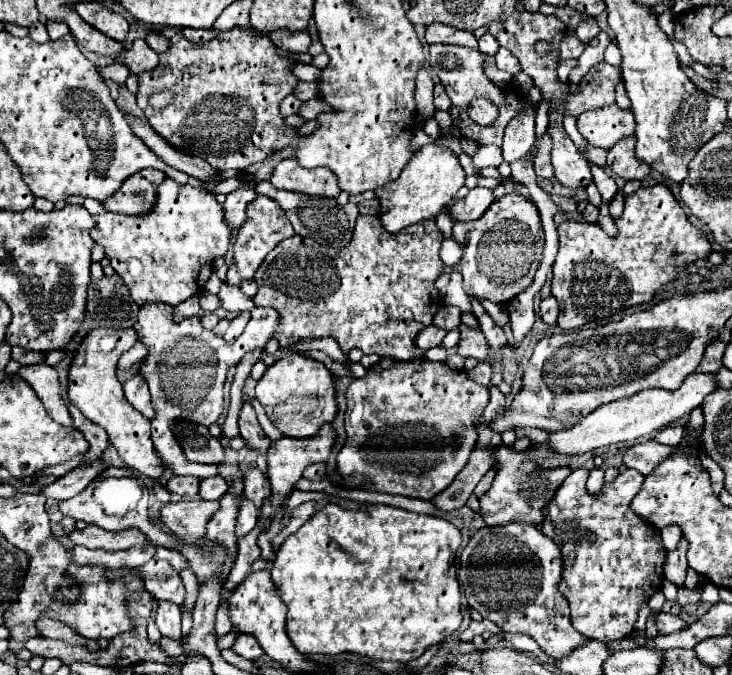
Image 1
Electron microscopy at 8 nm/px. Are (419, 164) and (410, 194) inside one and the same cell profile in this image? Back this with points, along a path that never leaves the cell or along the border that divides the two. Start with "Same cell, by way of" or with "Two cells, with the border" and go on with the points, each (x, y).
Same cell, by way of (415, 179)

